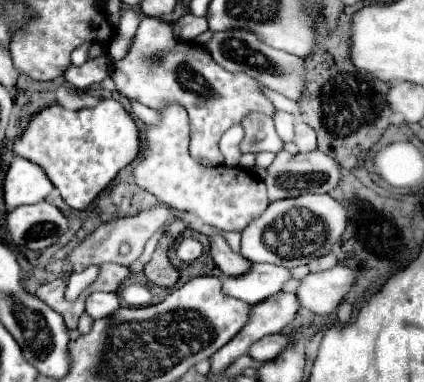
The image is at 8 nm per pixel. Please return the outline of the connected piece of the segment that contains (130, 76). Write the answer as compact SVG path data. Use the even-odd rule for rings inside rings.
M144 17L140 22L136 35L130 49L130 53L124 57L122 63L116 63L112 69L112 77L116 81L116 87L122 95L136 99L140 103L144 103L146 107L152 109L162 109L162 103L180 103L190 117L190 155L208 167L218 167L224 163L224 157L218 149L218 141L220 135L242 121L244 115L248 115L250 111L262 111L266 115L272 115L274 105L260 93L258 83L246 75L246 73L230 73L224 67L220 67L218 63L214 63L214 59L210 57L210 53L194 43L176 43L172 37L172 27L160 19L154 17Z

